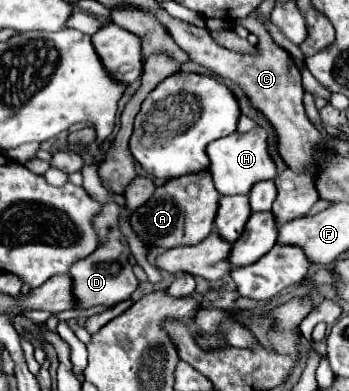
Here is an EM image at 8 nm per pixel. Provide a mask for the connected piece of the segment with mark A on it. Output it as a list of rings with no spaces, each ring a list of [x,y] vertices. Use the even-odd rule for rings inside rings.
[[[210,170],[172,178],[164,186],[156,188],[148,204],[134,210],[130,224],[144,244],[162,246],[162,248],[198,244],[212,232],[212,224],[218,210],[218,200],[220,200],[220,194],[212,182]]]

